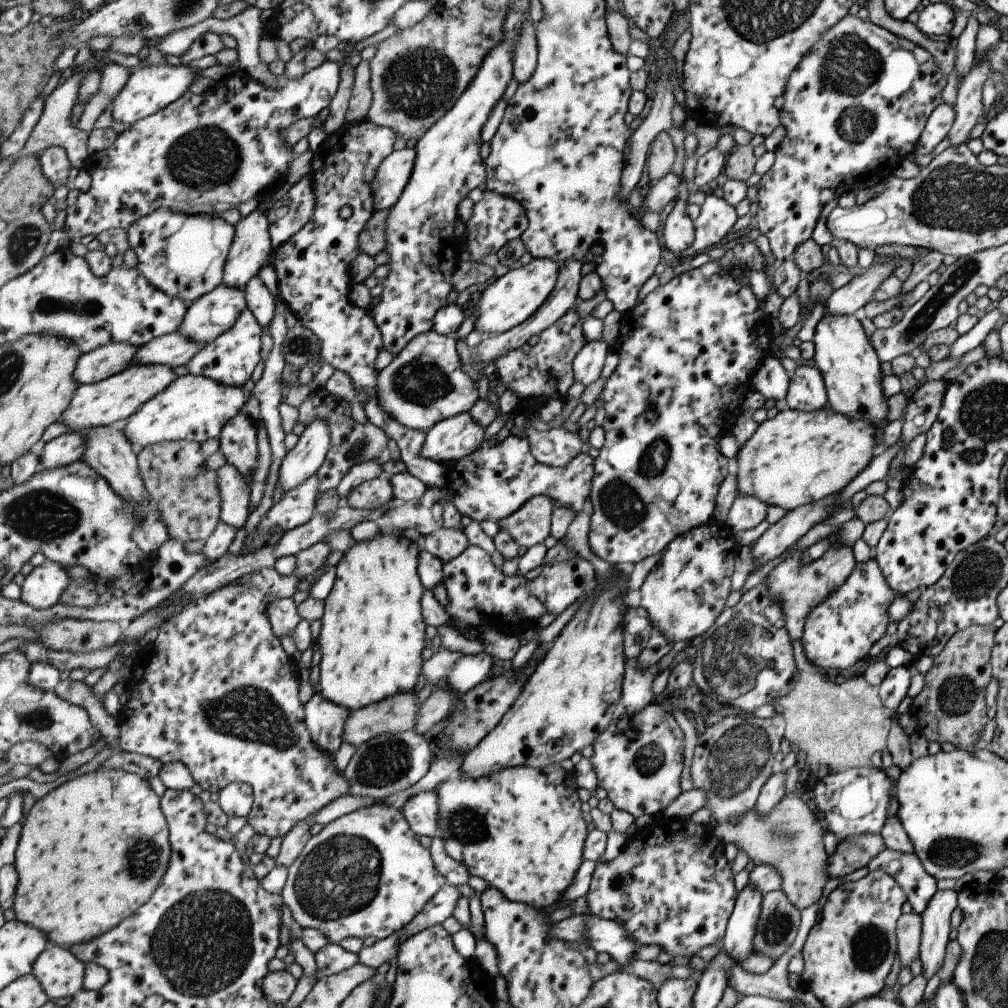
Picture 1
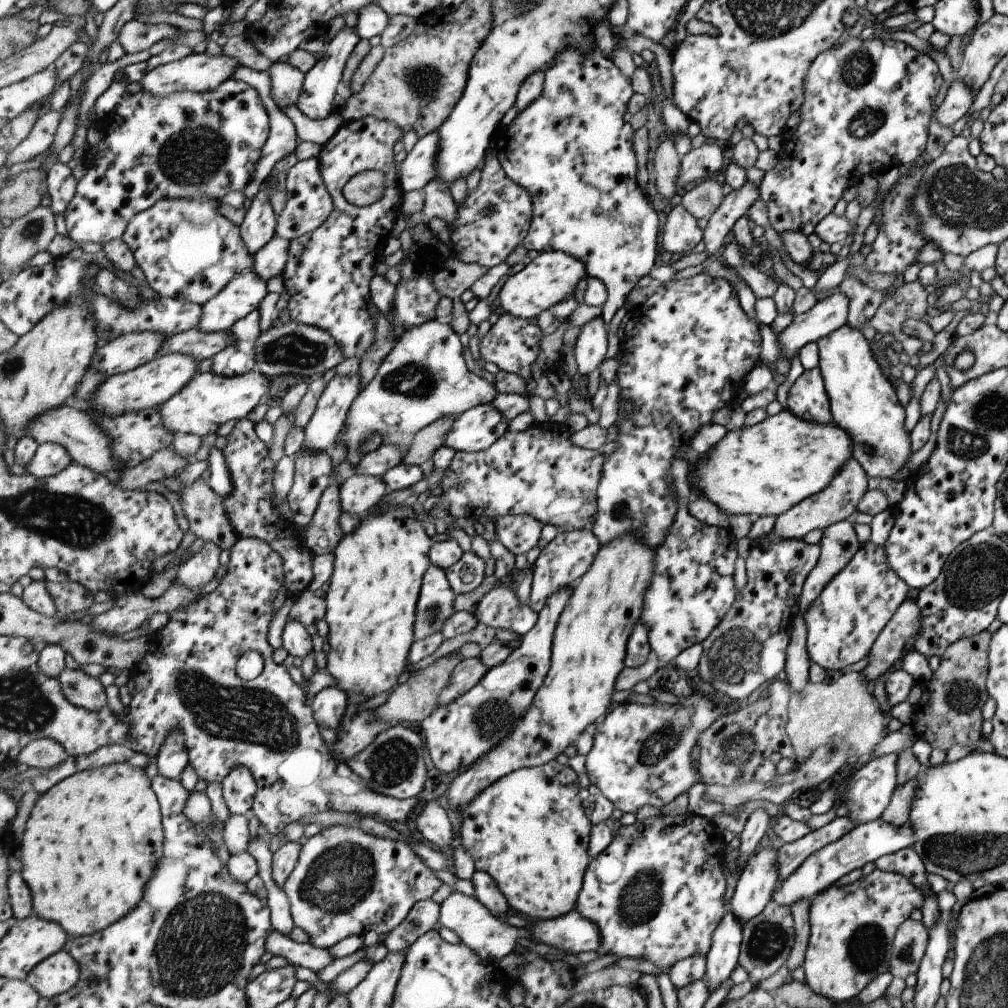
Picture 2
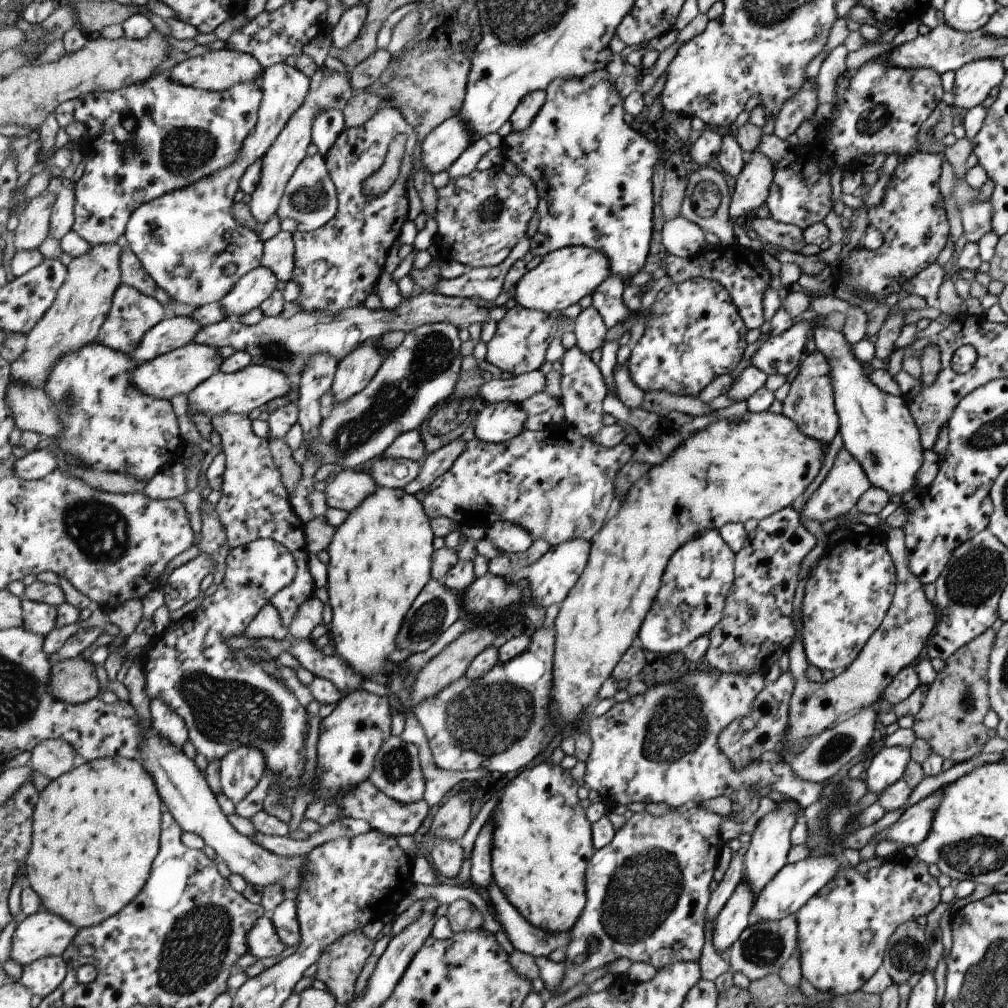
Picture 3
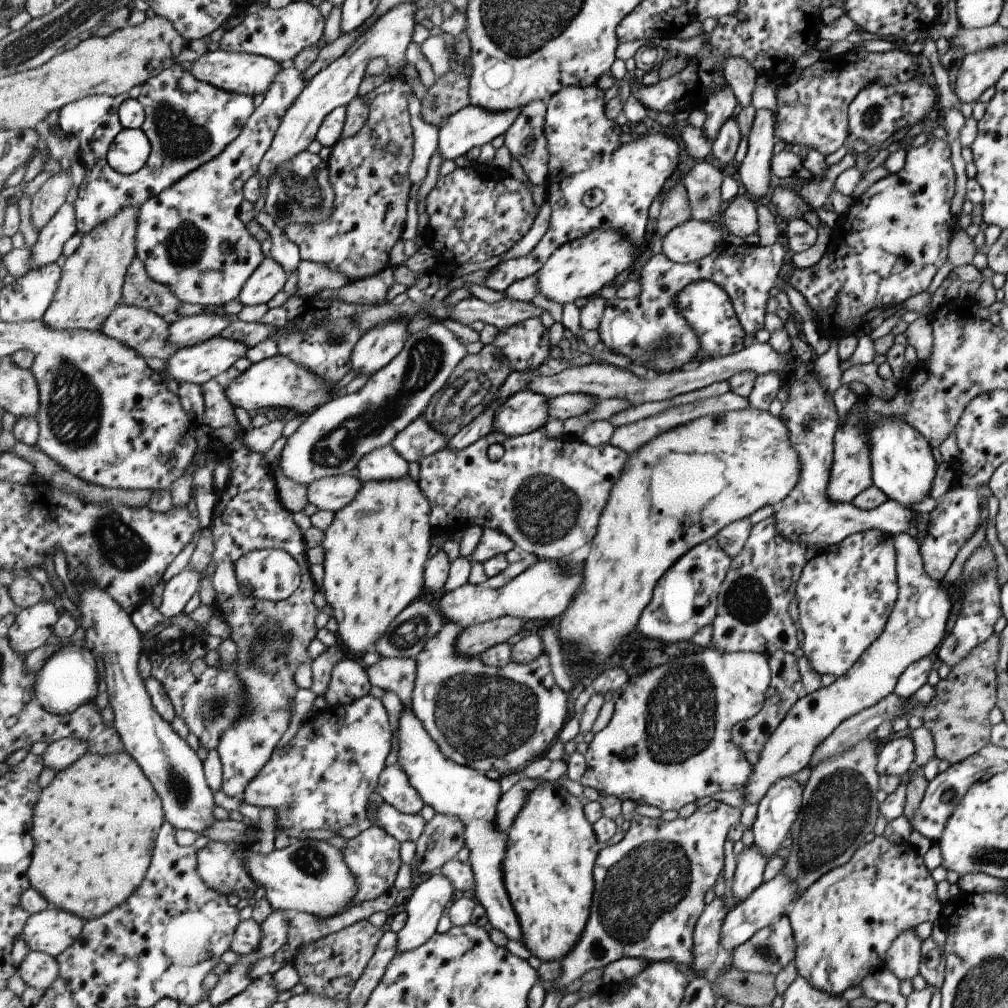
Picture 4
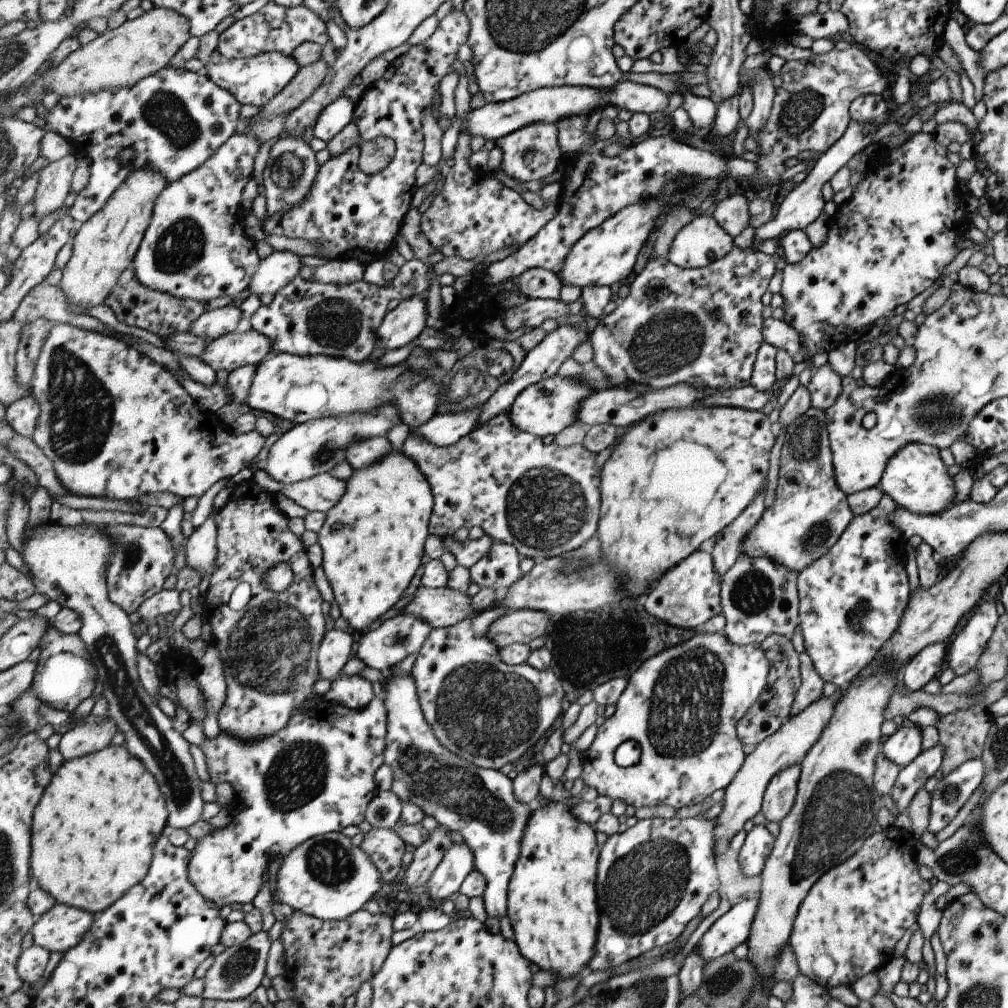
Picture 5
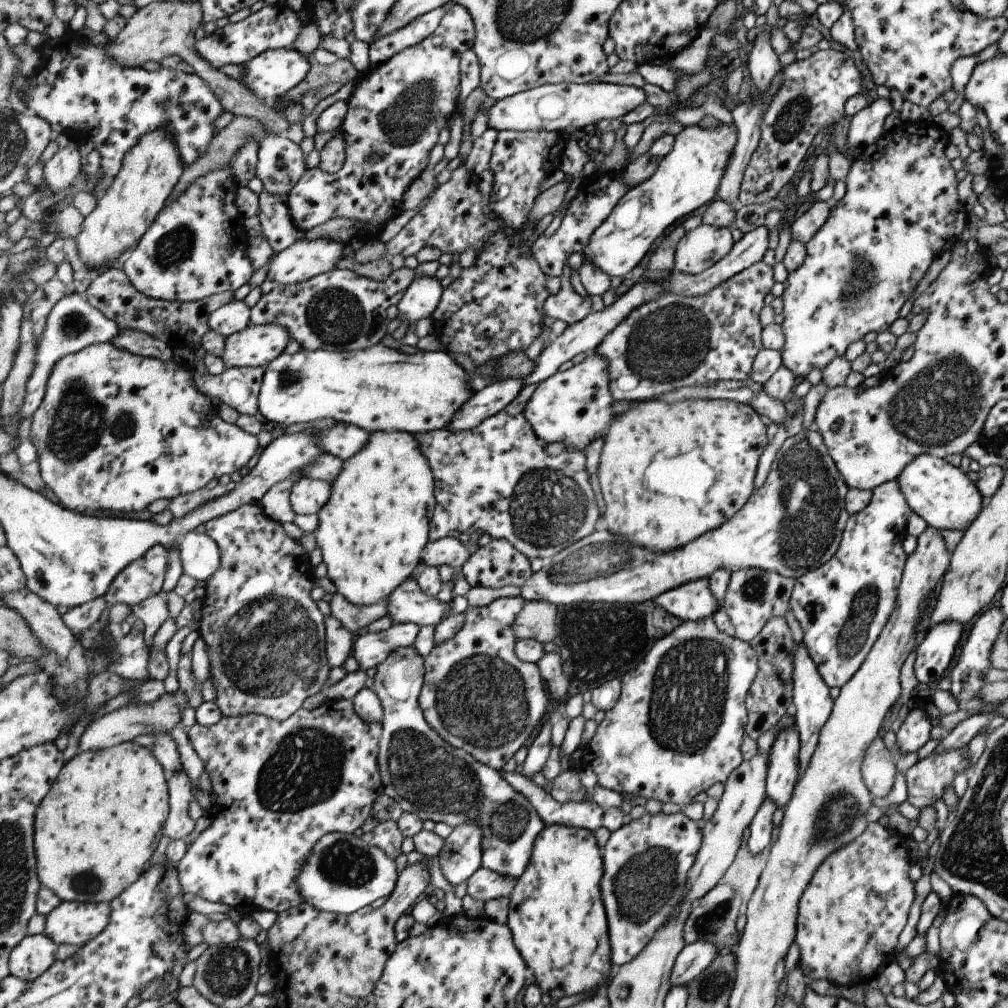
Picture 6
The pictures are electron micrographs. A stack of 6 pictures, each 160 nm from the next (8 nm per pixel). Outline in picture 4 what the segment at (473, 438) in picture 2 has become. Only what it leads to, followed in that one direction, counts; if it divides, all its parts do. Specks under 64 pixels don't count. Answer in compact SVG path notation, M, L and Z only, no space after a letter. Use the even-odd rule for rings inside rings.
M533 390L509 396L495 412L493 431L519 437L543 429L550 421L550 400Z

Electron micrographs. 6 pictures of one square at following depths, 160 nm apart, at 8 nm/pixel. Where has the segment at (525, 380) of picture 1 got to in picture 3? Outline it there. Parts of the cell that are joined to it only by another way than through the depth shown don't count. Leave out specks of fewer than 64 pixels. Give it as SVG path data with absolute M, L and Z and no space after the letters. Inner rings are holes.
M517 305L497 323L493 338L486 343L486 360L499 368L505 376L516 377L539 370L547 360L547 350L551 342L563 332L559 321L559 318L551 318L548 312Z

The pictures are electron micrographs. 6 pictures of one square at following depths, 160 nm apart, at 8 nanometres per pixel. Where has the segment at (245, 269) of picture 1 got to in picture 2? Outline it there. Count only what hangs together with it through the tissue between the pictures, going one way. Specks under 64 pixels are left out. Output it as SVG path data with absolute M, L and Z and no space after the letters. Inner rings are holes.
M271 181L262 187L251 201L241 224L243 238L254 255L276 235L278 216L274 211L271 195L278 186L277 181Z

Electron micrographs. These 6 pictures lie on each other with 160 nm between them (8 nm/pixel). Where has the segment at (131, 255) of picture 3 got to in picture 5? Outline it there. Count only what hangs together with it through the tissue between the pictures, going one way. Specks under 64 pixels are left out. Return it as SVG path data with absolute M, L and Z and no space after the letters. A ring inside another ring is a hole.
M128 268L122 272L118 284L110 297L106 298L107 305L119 322L129 326L136 326L156 334L162 340L167 340L173 335L189 332L191 325L199 320L205 312L207 303L195 299L178 299L177 297L153 290L139 282L135 271Z

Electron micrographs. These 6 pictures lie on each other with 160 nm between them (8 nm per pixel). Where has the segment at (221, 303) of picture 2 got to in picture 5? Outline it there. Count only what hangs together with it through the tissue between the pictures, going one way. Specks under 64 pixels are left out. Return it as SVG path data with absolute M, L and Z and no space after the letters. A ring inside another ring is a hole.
M275 251L269 258L262 259L249 292L257 296L276 295L282 288L299 278L304 262L302 256L291 251Z

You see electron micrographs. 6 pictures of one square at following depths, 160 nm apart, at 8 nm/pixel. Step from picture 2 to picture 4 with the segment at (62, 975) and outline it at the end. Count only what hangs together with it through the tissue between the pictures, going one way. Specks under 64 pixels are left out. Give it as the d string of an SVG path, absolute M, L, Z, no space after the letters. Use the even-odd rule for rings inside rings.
M31 951L18 970L26 986L39 990L50 989L58 980L59 972L58 960L41 951Z

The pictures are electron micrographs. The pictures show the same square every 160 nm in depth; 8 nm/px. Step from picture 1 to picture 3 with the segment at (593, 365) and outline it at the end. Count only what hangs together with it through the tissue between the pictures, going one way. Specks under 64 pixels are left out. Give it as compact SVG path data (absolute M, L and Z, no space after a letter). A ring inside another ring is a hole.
M591 304L575 318L577 345L589 354L597 348L603 348L607 329L603 315Z

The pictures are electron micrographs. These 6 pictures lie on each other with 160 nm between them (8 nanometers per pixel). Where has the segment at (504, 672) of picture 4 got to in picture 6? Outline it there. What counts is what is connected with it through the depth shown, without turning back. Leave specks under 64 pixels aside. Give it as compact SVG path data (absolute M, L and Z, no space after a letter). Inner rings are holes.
M519 595L516 597L498 598L484 607L469 606L464 612L466 616L465 624L455 635L455 638L451 638L451 640L445 641L440 645L436 644L431 651L431 654L425 658L426 681L422 688L420 702L424 714L426 715L427 722L430 722L430 725L454 747L463 749L465 752L473 755L475 759L478 759L479 762L483 762L483 764L489 765L500 772L505 768L505 764L515 756L515 752L517 752L519 748L523 748L523 745L529 746L529 738L531 738L535 726L541 724L541 720L545 720L545 714L551 713L547 710L547 706L549 706L549 690L547 690L547 686L545 686L545 682L543 682L543 676L541 676L542 670L537 663L525 662L524 660L521 660L516 653L518 638L514 626L517 617L519 616L519 613L522 612L526 602L527 601Z

